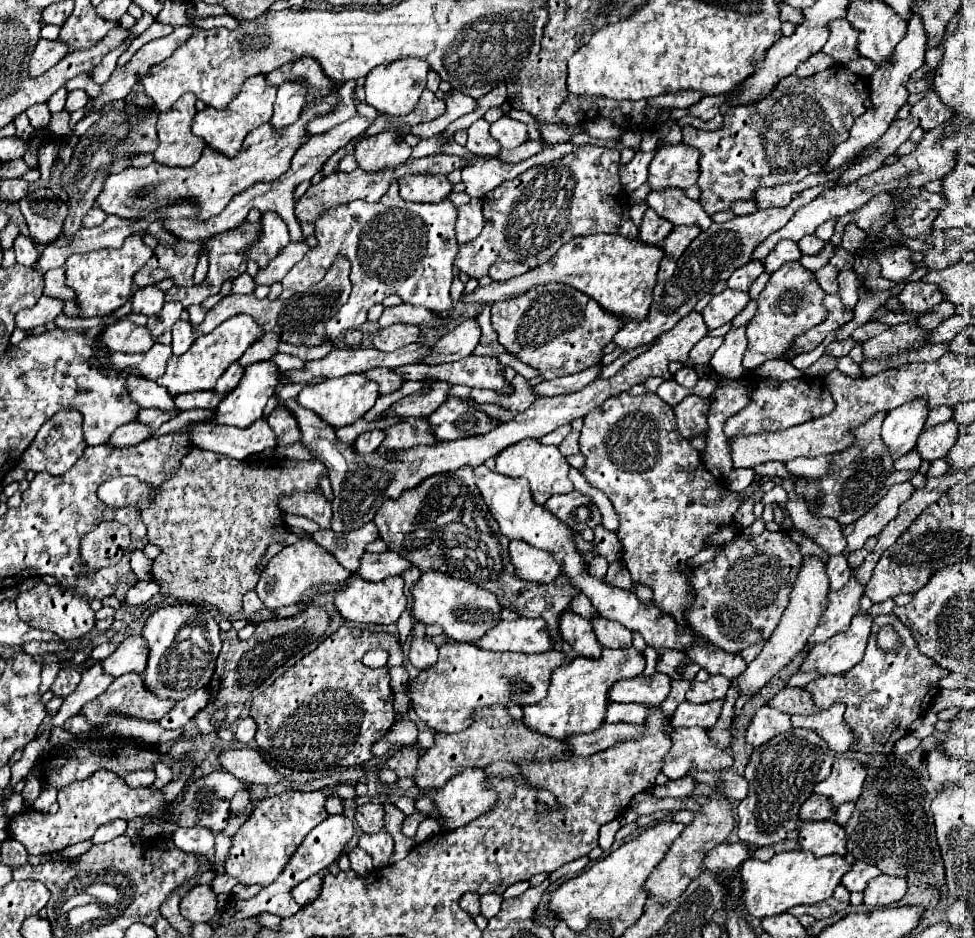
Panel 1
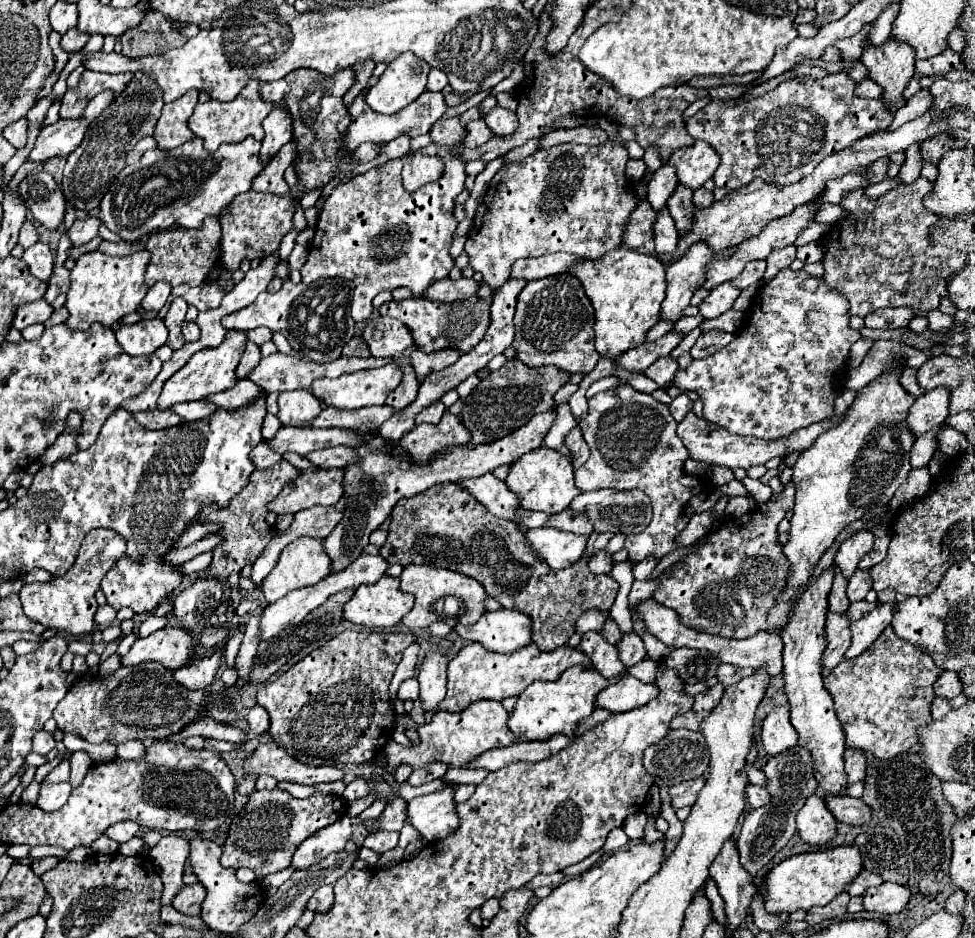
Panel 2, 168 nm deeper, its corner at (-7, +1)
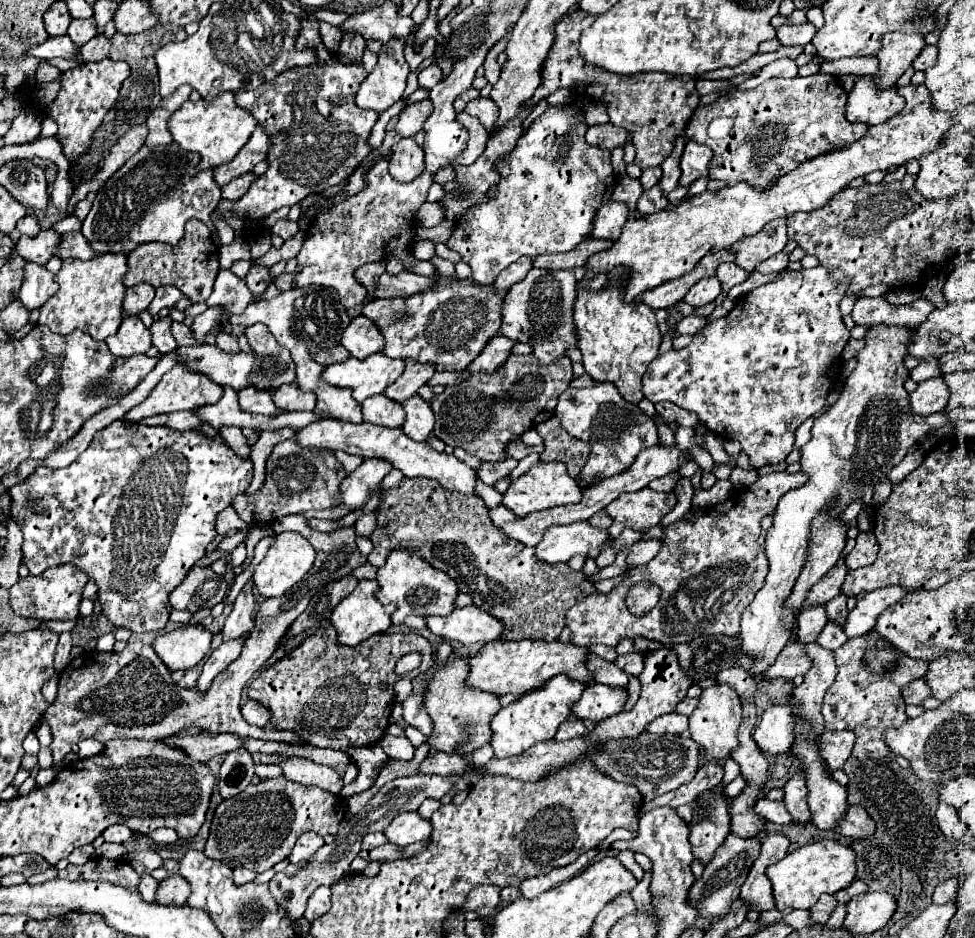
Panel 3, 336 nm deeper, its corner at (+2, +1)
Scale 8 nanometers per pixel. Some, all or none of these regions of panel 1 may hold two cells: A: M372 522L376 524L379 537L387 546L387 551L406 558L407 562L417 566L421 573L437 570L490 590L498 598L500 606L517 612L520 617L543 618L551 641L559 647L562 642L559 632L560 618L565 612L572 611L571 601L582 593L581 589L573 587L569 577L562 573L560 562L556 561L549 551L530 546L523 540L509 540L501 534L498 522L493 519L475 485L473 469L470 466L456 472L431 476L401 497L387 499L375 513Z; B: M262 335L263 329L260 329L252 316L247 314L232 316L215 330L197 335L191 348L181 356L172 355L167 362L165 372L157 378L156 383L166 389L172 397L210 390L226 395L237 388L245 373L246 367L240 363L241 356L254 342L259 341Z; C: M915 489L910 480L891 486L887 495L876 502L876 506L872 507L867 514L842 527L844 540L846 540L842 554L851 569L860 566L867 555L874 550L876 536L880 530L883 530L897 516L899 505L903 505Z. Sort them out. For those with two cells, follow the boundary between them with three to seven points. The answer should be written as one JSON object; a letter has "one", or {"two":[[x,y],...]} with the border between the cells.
{"A":{"two":[[510,540],[509,557],[518,577],[547,583],[561,573]]},"B":{"two":[[239,361],[236,360],[216,380],[214,389]]},"C":{"two":[[875,537],[871,537],[847,557]]}}

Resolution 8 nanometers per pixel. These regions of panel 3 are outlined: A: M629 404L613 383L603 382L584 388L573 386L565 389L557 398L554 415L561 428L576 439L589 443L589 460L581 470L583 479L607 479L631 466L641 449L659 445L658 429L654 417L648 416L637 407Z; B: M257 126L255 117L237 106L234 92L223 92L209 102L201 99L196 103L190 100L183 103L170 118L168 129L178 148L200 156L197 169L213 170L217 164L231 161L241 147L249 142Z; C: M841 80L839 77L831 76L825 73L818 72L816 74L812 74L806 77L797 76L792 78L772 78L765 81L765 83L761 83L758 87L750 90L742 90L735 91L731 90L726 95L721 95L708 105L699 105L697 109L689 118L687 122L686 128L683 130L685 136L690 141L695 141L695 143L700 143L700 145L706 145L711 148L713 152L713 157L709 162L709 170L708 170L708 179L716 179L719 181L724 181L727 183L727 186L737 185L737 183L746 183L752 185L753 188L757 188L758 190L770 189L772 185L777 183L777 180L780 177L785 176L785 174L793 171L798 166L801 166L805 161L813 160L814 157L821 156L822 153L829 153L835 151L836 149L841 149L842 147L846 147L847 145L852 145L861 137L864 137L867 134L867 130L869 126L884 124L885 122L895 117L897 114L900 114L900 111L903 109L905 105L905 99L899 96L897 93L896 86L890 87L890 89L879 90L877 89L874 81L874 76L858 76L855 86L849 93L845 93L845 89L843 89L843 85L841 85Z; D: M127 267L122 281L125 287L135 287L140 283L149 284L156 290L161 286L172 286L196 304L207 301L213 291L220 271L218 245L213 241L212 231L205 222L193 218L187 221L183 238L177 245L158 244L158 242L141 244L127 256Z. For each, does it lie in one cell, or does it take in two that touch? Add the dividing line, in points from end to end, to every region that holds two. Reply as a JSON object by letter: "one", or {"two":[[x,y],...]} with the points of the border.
{"A":"one","B":"one","C":{"two":[[848,93],[845,117],[850,122],[865,123],[868,126]]},"D":"one"}

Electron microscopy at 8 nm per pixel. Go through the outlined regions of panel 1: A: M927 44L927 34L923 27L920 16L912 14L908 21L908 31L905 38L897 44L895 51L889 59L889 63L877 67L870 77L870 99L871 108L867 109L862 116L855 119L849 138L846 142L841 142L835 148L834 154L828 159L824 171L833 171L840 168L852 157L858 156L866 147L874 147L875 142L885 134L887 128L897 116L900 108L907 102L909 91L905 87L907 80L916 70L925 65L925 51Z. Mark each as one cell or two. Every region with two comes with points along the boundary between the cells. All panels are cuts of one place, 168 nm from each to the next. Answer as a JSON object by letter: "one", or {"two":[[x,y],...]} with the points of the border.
{"A":"one"}

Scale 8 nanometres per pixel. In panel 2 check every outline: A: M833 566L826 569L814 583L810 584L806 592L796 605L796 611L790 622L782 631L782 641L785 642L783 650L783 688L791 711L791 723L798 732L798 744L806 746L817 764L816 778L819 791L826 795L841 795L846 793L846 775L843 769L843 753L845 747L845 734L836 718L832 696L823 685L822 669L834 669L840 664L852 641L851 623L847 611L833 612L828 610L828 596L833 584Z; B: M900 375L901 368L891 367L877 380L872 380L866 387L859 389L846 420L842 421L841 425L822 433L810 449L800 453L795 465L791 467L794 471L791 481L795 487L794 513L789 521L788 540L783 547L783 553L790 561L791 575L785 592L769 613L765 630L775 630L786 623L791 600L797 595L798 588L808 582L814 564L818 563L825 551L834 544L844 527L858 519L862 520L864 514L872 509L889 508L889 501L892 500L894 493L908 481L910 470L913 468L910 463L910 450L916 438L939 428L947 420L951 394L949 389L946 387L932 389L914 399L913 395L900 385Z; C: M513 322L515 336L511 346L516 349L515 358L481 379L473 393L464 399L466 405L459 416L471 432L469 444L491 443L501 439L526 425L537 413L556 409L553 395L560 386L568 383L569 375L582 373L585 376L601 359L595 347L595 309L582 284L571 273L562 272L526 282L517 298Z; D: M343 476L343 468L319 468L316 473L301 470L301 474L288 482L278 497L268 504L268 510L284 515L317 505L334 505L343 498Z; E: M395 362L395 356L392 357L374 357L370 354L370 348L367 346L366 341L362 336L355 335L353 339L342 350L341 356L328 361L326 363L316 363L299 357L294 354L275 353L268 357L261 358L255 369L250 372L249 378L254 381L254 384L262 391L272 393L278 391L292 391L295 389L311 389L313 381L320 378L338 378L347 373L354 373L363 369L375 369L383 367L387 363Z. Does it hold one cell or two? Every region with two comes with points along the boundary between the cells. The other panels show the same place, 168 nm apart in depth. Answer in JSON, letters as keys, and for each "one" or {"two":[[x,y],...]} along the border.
{"A":{"two":[[828,610],[824,623],[826,645],[824,655],[821,658],[823,666]]},"B":{"two":[[914,399],[906,413],[905,422],[907,429],[915,438]]},"C":{"two":[[515,358],[530,366],[553,365],[560,371],[569,374]]},"D":"one","E":{"two":[[341,355],[356,356],[370,356]]}}

